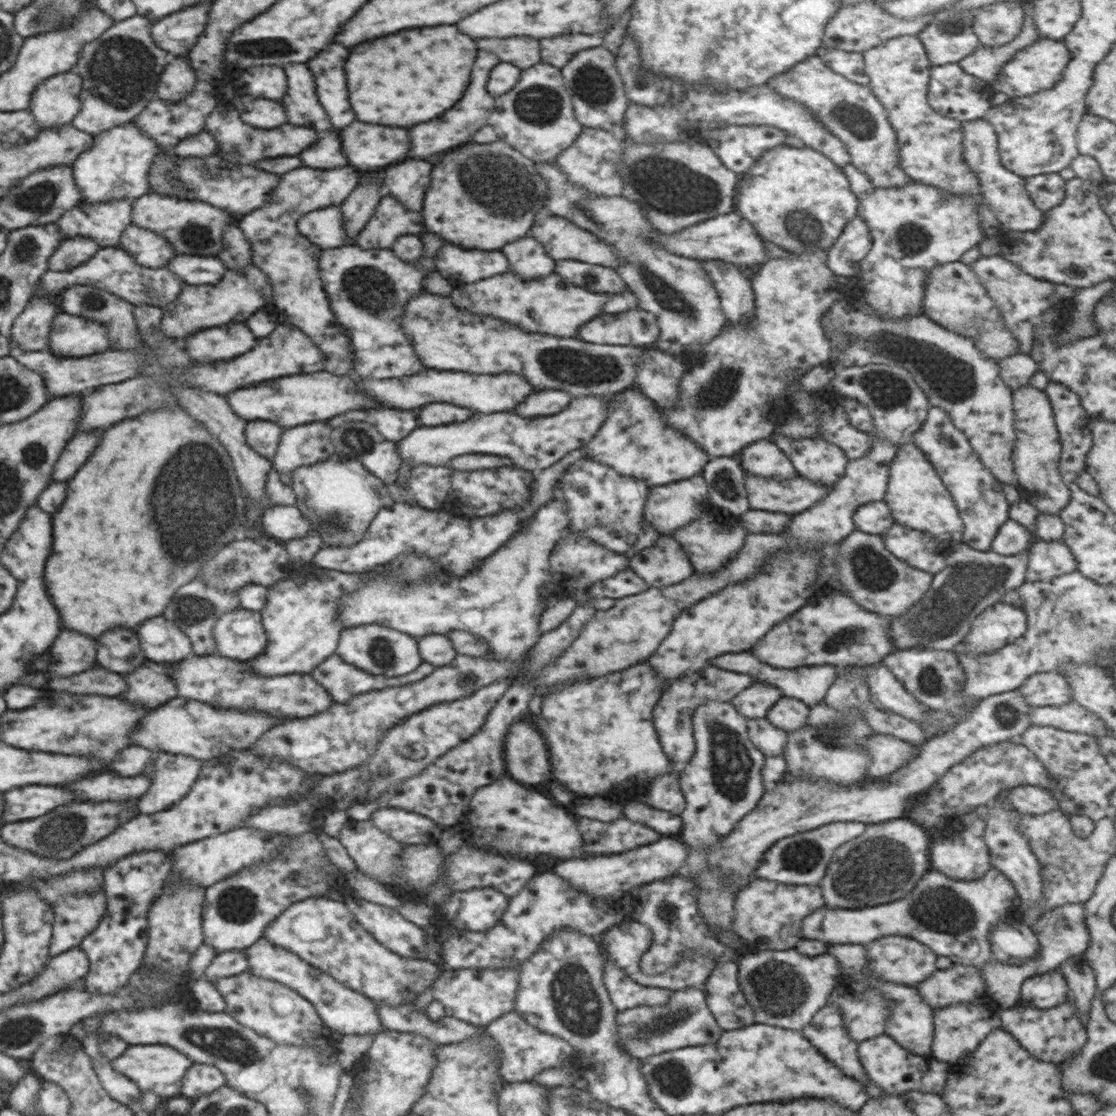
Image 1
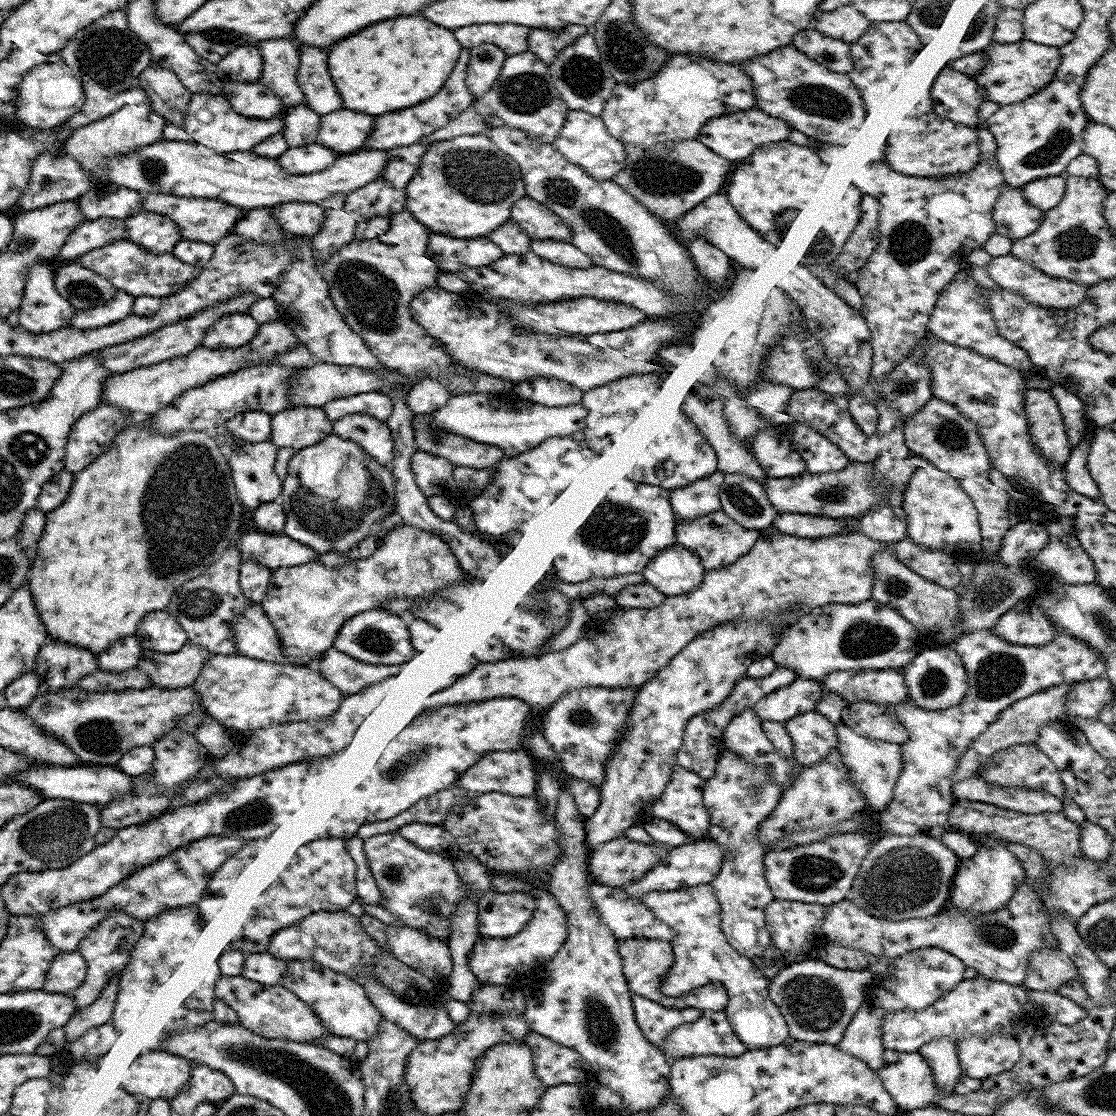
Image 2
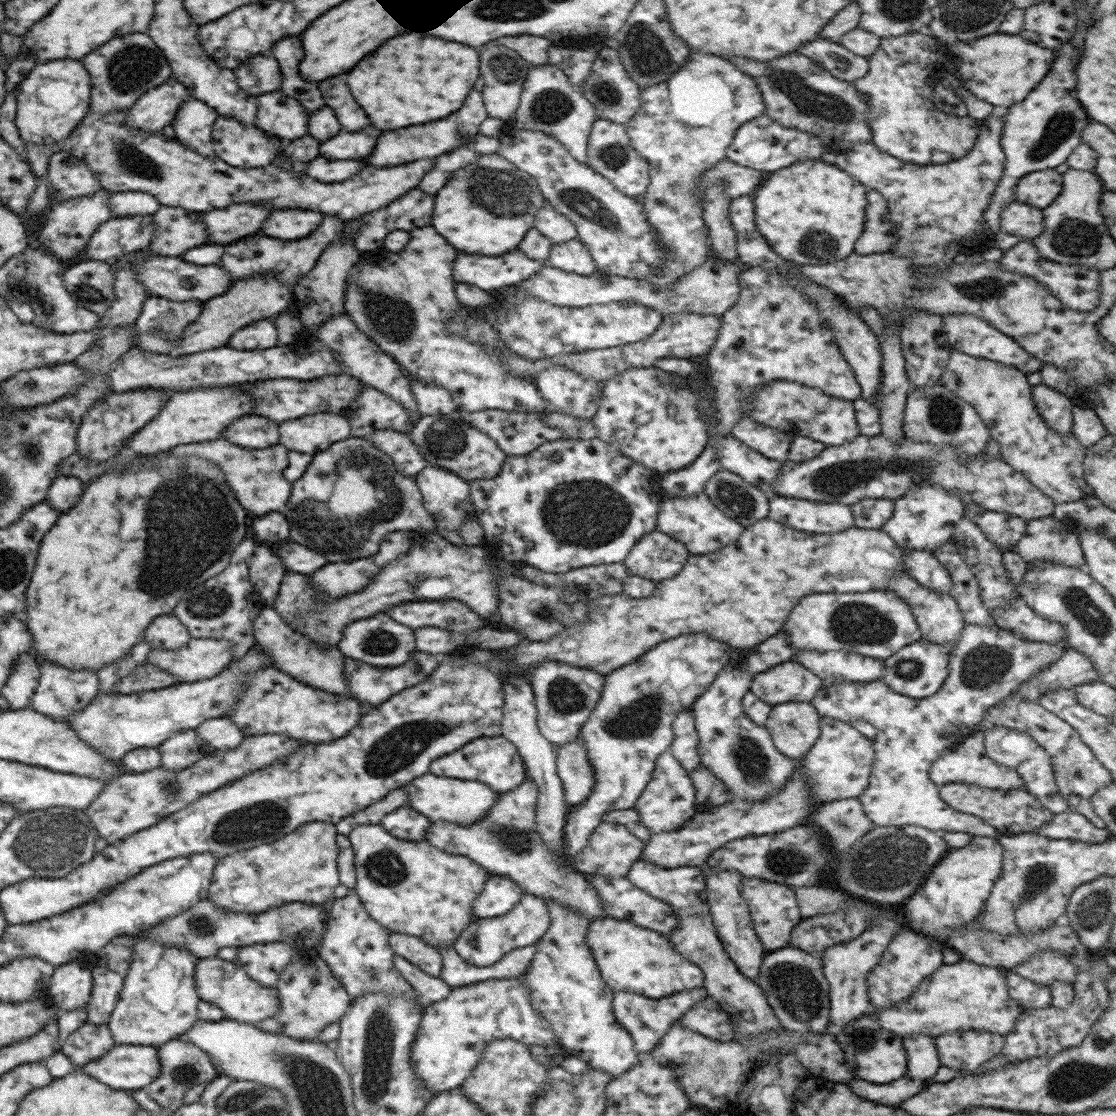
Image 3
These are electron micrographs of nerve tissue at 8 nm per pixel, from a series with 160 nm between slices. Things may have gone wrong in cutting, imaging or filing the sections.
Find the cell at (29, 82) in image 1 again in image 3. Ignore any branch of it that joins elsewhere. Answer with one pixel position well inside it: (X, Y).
(90, 14)

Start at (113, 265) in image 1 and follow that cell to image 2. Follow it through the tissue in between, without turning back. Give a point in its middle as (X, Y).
(130, 267)

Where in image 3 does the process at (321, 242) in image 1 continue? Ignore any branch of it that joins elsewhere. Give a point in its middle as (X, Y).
(289, 225)

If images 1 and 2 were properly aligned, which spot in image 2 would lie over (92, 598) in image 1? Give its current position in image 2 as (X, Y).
(91, 594)

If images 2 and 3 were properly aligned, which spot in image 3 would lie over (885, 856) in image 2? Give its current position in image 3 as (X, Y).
(865, 843)

